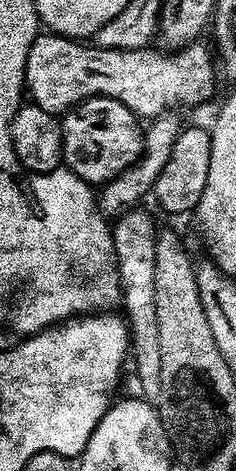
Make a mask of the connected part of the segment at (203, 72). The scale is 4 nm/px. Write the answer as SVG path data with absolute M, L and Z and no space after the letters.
M45 31L29 48L25 87L28 96L33 96L30 97L32 104L54 115L68 113L89 97L110 97L119 99L119 103L126 105L138 118L164 117L177 111L173 109L189 109L212 99L219 69L210 46L201 44L190 43L176 51L165 51L169 53L160 53L154 47L102 49Z

